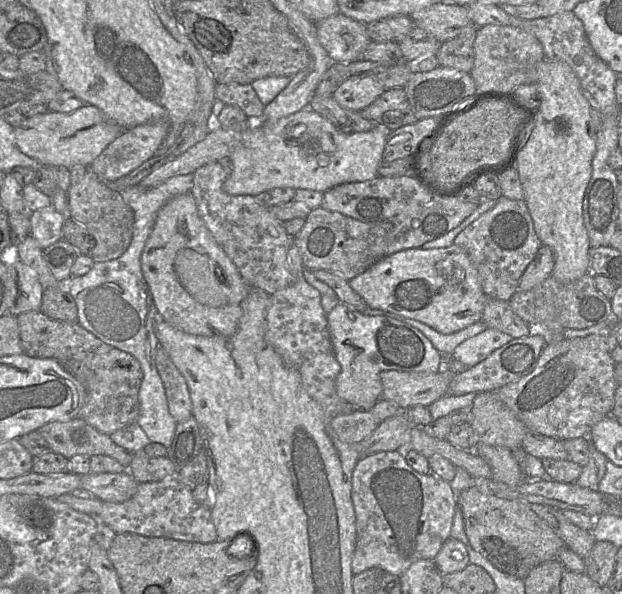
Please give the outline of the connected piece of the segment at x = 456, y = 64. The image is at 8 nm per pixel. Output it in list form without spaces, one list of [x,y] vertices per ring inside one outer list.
[[[470,23],[457,36],[442,42],[435,54],[439,65],[470,73],[474,64],[474,41],[478,28]]]

